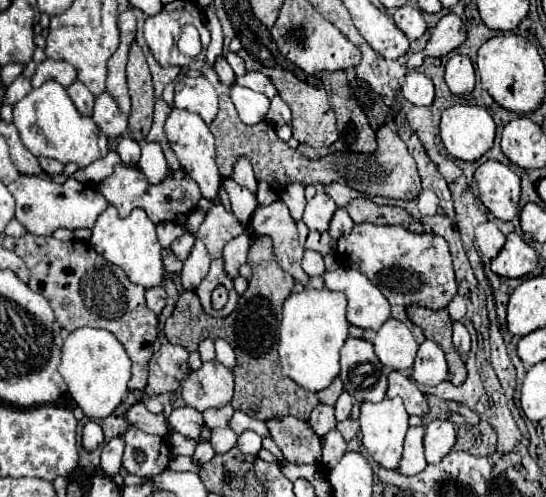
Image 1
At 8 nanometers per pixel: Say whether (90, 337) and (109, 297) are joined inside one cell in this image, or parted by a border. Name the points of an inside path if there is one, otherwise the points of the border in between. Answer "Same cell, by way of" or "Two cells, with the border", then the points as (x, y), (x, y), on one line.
Two cells, with the border (67, 333), (79, 327), (107, 329), (125, 347), (125, 351), (127, 351), (127, 355), (129, 355), (132, 361), (132, 373)

